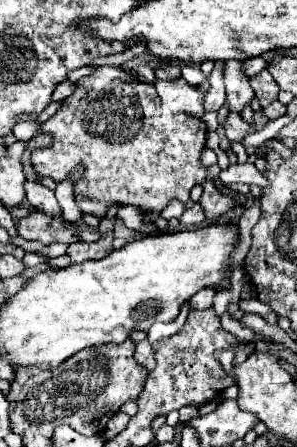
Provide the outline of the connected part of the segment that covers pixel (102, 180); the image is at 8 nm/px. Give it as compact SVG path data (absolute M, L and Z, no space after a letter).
M97 68L93 74L89 74L89 76L81 78L81 80L77 80L77 82L75 82L75 92L73 92L69 98L65 98L65 100L61 102L61 108L59 108L47 122L43 122L43 124L39 126L39 134L51 134L51 136L53 136L53 144L51 144L51 146L45 146L45 148L35 148L35 150L31 152L31 164L33 164L35 172L37 172L37 176L41 176L41 178L49 176L49 178L53 178L53 180L59 184L59 182L67 180L67 178L71 176L71 172L73 172L77 166L83 166L85 172L83 172L83 176L75 182L73 196L75 196L75 202L77 202L77 206L79 206L81 212L93 214L93 216L97 216L97 218L105 218L111 204L113 204L113 206L135 206L135 208L141 210L141 212L161 212L161 210L169 204L169 200L173 200L173 198L175 198L175 200L181 200L181 202L187 202L191 188L193 188L195 184L203 184L203 180L207 178L207 176L205 176L207 170L205 170L205 166L201 164L201 150L203 150L205 140L207 140L207 126L205 126L205 122L203 122L201 118L197 120L195 116L189 116L189 114L163 114L163 110L161 110L161 100L159 100L159 96L157 96L155 86L137 80L133 74L127 74L127 72L121 70L121 68Z

